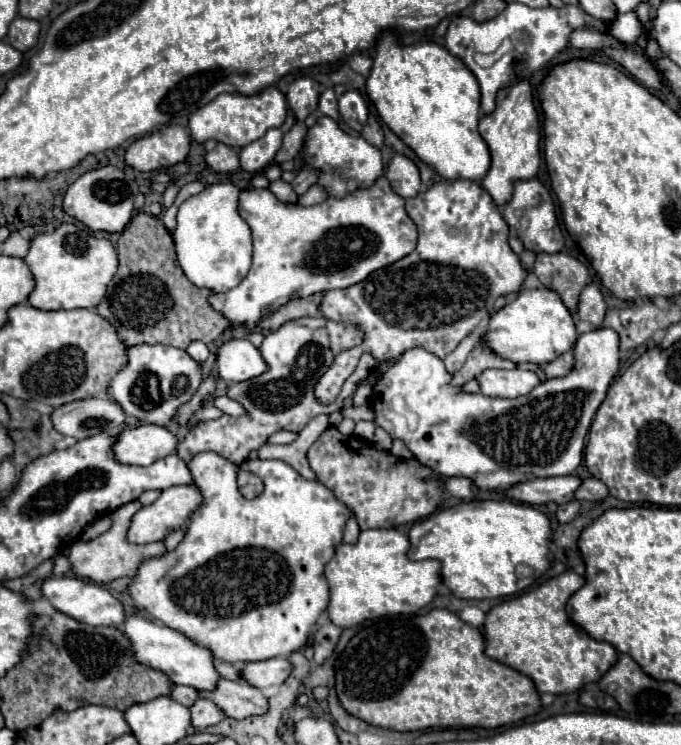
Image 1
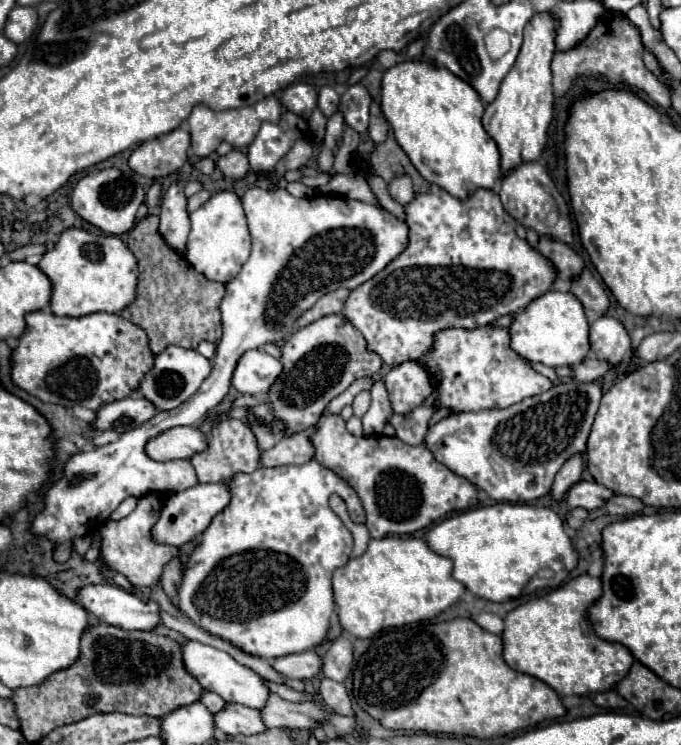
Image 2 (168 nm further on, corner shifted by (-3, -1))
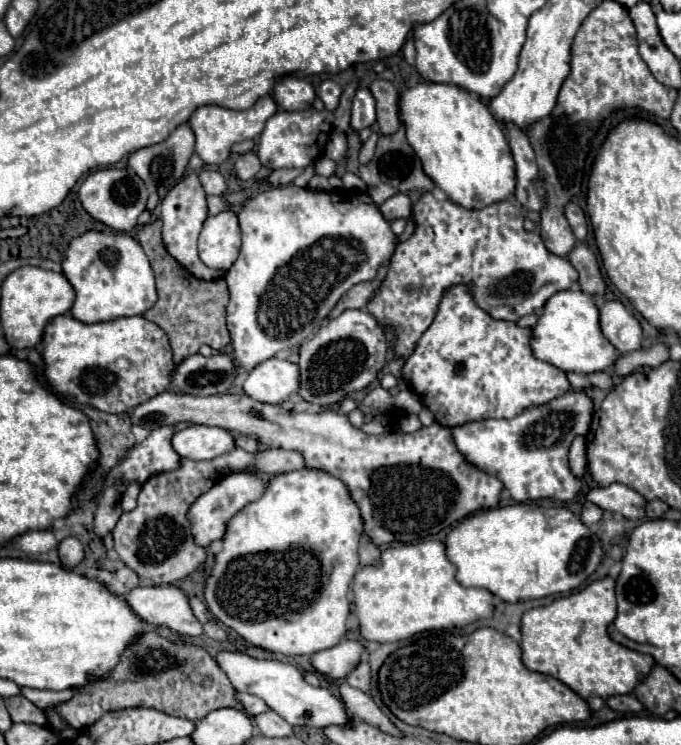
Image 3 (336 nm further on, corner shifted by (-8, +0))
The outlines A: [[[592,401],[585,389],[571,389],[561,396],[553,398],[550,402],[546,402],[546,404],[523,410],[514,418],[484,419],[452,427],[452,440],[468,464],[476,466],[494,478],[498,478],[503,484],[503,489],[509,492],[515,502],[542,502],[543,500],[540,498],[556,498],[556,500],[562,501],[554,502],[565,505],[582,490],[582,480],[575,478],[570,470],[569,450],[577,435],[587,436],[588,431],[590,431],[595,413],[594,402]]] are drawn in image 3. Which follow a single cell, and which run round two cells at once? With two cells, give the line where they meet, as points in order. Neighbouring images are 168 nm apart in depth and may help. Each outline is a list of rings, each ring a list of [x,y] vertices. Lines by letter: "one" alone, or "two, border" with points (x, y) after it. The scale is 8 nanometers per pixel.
A: one

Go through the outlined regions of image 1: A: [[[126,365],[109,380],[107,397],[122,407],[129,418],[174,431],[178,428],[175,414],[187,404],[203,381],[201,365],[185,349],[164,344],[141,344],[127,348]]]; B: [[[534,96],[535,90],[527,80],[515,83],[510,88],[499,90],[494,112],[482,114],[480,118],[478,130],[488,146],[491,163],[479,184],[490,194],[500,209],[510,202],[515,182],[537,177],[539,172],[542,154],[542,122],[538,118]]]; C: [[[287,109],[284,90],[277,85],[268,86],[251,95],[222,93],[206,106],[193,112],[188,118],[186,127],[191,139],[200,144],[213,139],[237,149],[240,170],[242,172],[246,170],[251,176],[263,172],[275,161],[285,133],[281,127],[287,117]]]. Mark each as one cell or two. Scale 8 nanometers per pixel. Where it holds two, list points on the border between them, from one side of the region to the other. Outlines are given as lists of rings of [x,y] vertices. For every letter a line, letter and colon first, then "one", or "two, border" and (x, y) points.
A: one
B: one
C: two, border (280, 128), (271, 127), (264, 135), (238, 150)

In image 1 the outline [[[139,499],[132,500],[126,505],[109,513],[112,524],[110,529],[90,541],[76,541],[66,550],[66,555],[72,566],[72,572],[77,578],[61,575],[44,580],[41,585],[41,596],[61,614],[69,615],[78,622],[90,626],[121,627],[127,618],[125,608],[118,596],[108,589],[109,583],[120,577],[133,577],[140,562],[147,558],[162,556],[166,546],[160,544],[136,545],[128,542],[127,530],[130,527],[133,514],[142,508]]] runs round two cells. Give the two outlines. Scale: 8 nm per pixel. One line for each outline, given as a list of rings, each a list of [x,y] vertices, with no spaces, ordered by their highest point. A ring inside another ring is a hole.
[[[139,499],[132,500],[126,505],[109,513],[112,524],[110,529],[90,541],[76,541],[66,550],[66,555],[72,566],[72,572],[80,579],[97,583],[108,587],[114,579],[120,577],[133,577],[136,574],[140,562],[147,558],[162,556],[166,553],[166,546],[160,544],[136,545],[128,542],[127,530],[130,527],[133,514],[142,508]]]
[[[53,576],[44,580],[40,592],[41,596],[58,612],[69,615],[70,618],[77,619],[78,622],[90,624],[90,626],[120,628],[124,619],[127,618],[123,604],[108,587],[91,583],[91,581],[80,579],[80,577]]]

